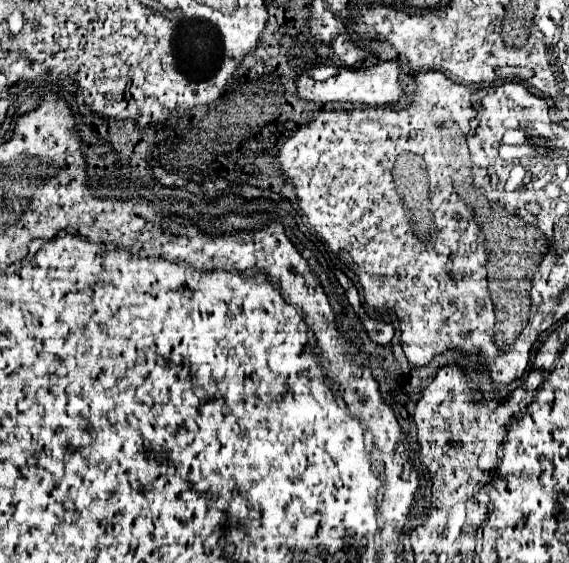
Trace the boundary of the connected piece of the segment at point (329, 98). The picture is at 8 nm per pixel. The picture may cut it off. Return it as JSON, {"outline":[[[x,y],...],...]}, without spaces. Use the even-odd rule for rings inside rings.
{"outline":[[[381,62],[373,66],[361,66],[361,68],[339,68],[339,72],[325,82],[315,82],[307,78],[305,74],[295,78],[295,94],[305,100],[305,102],[359,102],[359,104],[369,104],[369,106],[385,106],[393,104],[401,96],[401,86],[397,82],[399,78],[399,64],[397,62]]]}

